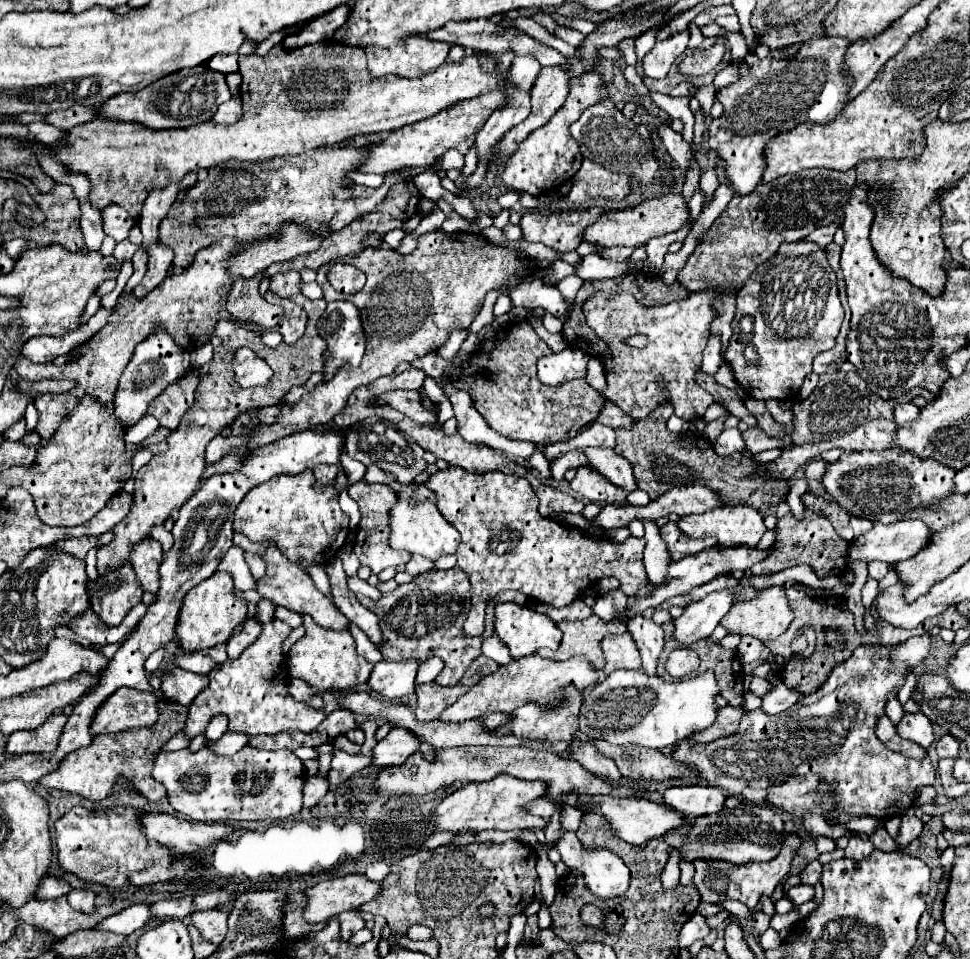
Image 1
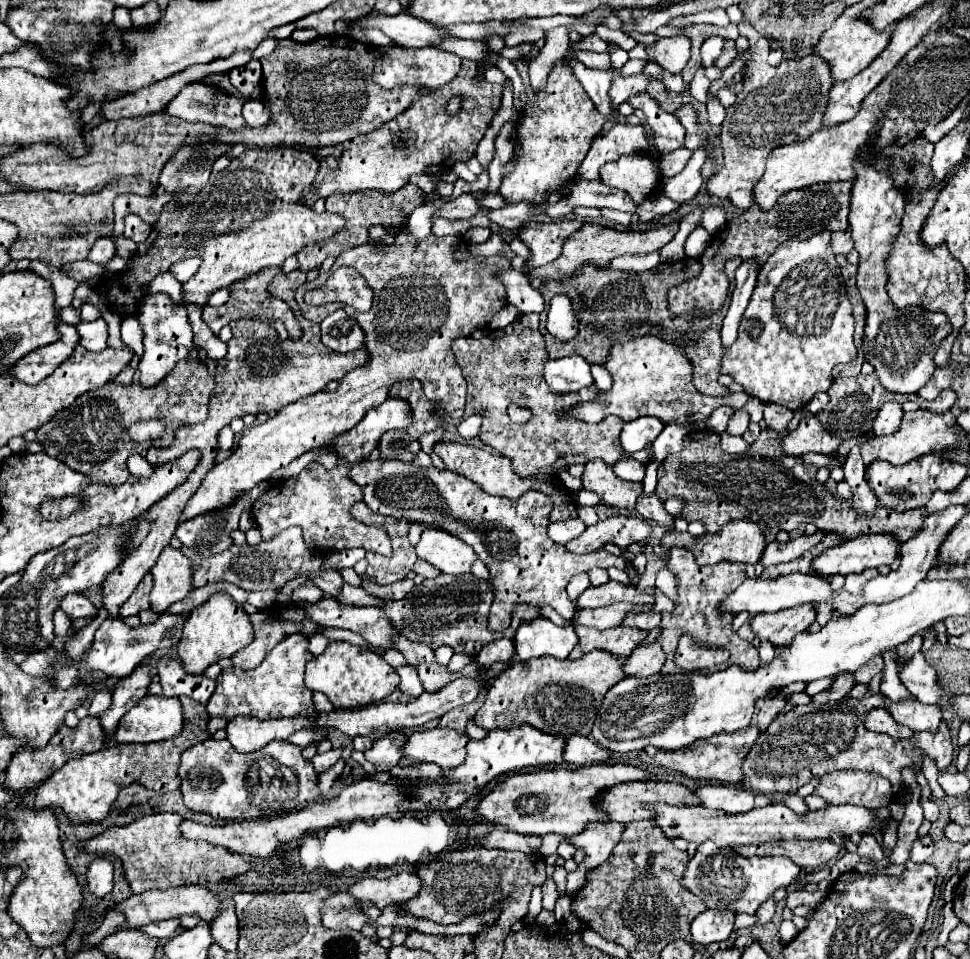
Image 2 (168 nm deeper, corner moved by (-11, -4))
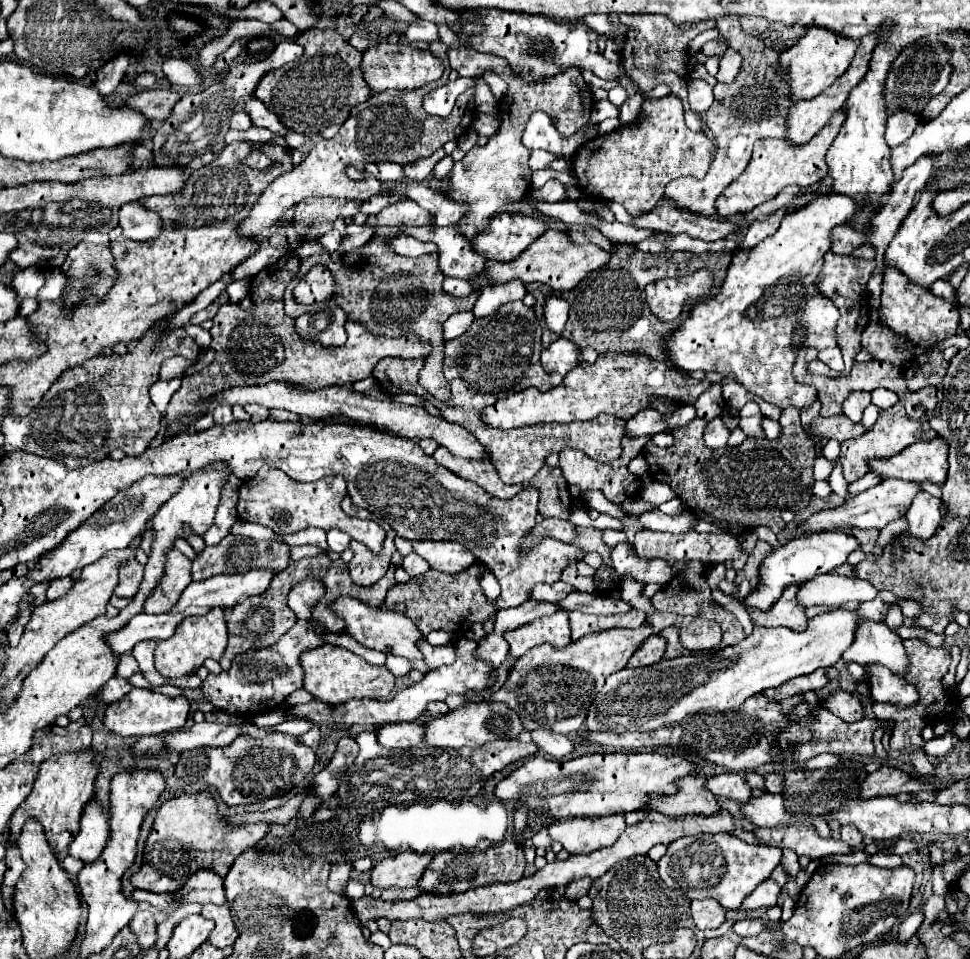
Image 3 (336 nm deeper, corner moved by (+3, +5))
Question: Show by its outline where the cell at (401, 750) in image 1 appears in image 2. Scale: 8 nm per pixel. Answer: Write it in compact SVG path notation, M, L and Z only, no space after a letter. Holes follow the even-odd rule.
M432 728L414 732L404 746L404 754L414 762L434 762L440 768L456 768L466 758L468 734L452 732L452 728Z

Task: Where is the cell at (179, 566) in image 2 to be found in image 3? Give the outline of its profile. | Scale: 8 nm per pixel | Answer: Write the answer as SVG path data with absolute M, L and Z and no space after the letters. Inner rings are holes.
M170 549L166 553L164 575L148 595L144 603L146 613L162 613L170 611L170 607L178 601L178 595L188 587L192 581L190 577L190 559L182 555L178 549Z

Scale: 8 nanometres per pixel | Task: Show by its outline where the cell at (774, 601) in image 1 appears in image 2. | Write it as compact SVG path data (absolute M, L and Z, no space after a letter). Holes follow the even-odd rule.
M810 604L786 608L774 614L758 614L752 620L752 630L758 638L770 640L774 646L786 646L792 636L806 632L816 620L816 612Z

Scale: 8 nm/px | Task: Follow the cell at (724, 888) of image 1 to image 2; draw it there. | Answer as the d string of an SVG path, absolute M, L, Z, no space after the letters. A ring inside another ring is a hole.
M704 842L690 858L682 884L684 888L688 888L688 892L700 896L708 908L754 914L758 906L776 892L776 888L790 886L798 872L800 868L788 858L744 858L734 850L716 848L716 844L712 842Z

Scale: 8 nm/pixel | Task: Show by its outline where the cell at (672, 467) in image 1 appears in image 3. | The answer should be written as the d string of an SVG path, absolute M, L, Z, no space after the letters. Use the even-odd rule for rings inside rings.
M796 407L782 409L780 437L778 439L756 439L748 437L738 447L710 449L702 443L702 431L706 421L694 419L682 428L672 432L674 445L666 449L666 473L662 465L654 469L658 481L666 481L686 509L690 509L698 519L716 523L726 533L744 535L754 531L758 525L768 525L776 535L782 531L784 523L780 519L782 511L802 511L808 507L814 487L812 465L814 465L814 443L808 439L800 425L800 411Z

